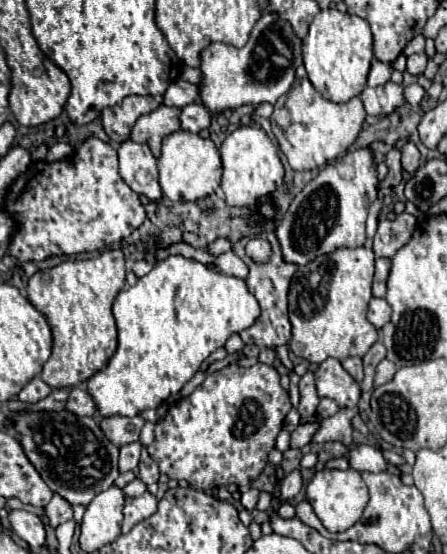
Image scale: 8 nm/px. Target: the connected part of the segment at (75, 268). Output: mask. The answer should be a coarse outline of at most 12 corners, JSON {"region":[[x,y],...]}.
{"region":[[120,249],[30,277],[54,337],[42,381],[86,383],[118,347]]}

